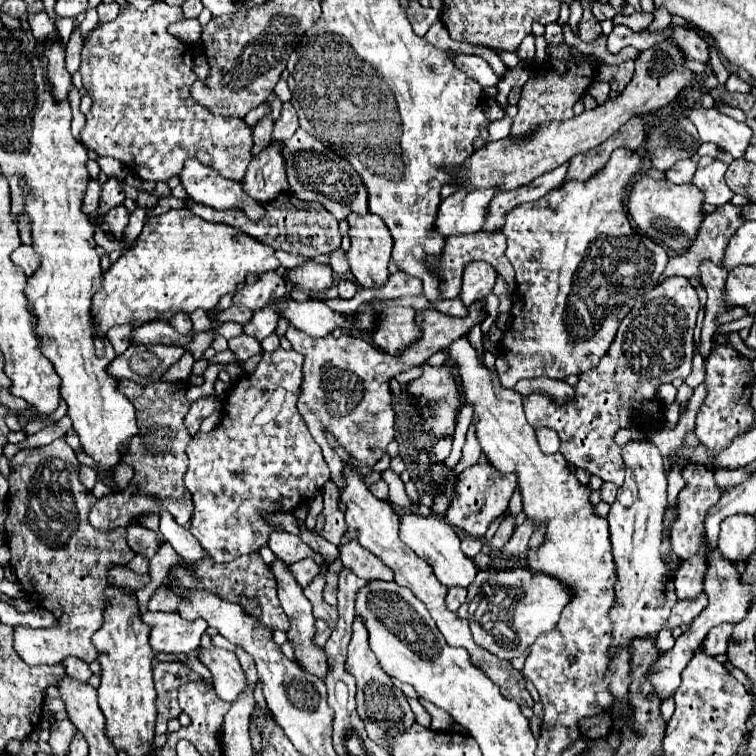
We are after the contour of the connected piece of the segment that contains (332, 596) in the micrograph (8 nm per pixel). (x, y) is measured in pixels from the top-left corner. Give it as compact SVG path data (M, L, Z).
M337 559L337 561L331 563L331 567L327 569L327 575L325 575L327 577L327 585L325 585L323 597L331 605L337 605L337 575L339 575L341 567L343 567L343 563Z

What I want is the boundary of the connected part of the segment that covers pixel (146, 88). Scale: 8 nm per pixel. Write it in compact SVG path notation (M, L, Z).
M131 3L119 11L117 19L99 23L87 33L81 47L81 75L87 91L93 97L93 107L87 113L87 125L81 133L85 147L99 155L109 155L121 161L133 175L143 181L169 181L183 171L187 159L199 159L201 165L215 169L219 175L241 181L247 165L253 159L251 127L241 117L223 117L201 107L191 97L191 85L197 81L193 71L193 53L187 43L169 33L169 25L183 19L181 7L153 3L145 11L137 11Z

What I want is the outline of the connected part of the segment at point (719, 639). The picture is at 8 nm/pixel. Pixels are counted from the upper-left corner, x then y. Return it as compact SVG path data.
M729 623L711 629L709 635L707 635L707 639L703 641L703 651L709 657L717 657L717 655L727 653L727 643L729 643L731 631L733 631L733 625L729 625Z

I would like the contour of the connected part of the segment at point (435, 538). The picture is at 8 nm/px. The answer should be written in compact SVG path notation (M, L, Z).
M415 513L403 515L401 517L401 539L405 545L409 545L421 559L425 559L427 563L431 563L431 567L435 569L435 575L439 577L439 581L445 587L463 587L467 589L477 575L477 567L475 563L465 557L459 549L459 537L455 533L455 529L445 523L441 517L421 517Z

